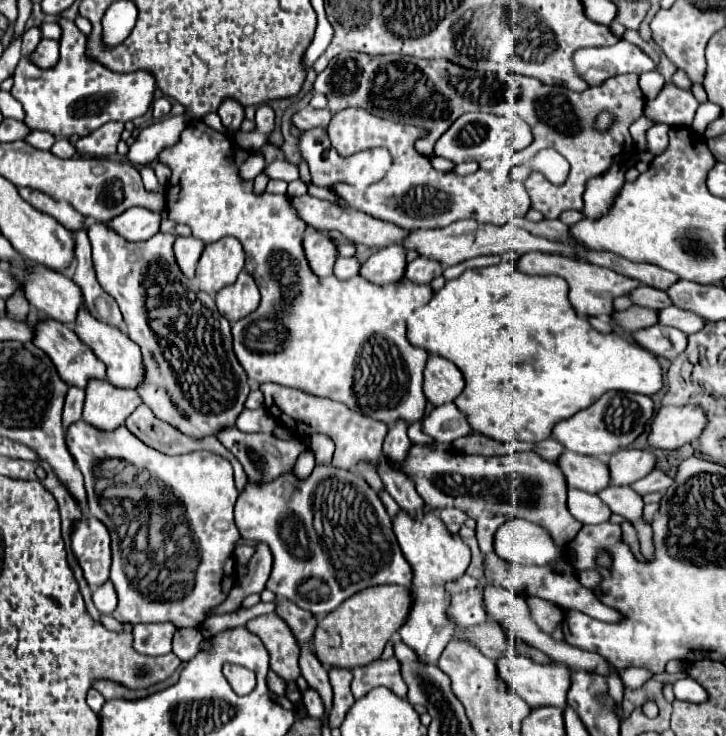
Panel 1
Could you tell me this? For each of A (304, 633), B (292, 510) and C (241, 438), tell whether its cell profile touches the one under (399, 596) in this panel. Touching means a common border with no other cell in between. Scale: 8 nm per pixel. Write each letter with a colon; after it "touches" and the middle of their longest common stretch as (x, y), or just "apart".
A: touches (314, 630)
B: touches (360, 591)
C: apart

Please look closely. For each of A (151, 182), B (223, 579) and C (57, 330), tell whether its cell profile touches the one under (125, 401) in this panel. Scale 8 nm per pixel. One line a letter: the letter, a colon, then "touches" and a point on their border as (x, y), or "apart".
A: apart
B: touches (98, 428)
C: touches (93, 377)

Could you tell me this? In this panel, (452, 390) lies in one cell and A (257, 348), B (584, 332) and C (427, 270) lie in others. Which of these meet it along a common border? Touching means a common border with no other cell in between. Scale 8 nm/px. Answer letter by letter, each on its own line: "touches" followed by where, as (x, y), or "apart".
A: touches (423, 379)
B: touches (456, 367)
C: apart

